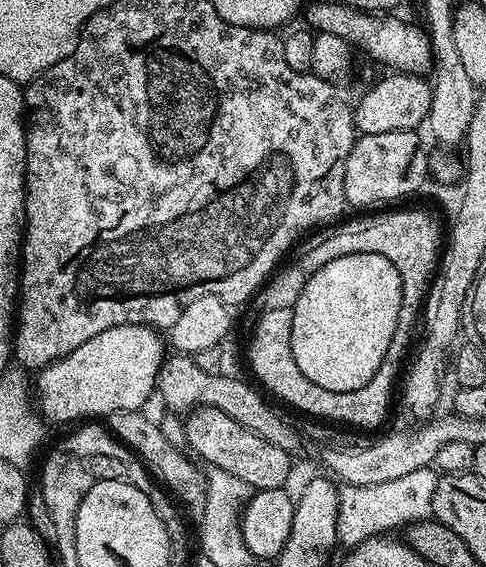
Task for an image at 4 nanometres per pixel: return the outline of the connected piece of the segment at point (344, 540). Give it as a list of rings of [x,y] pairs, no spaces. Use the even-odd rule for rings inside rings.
[[[433,467],[415,469],[383,484],[343,485],[338,493],[337,541],[346,548],[357,546],[368,538],[377,537],[392,528],[425,521],[432,514],[434,488],[439,473]]]

